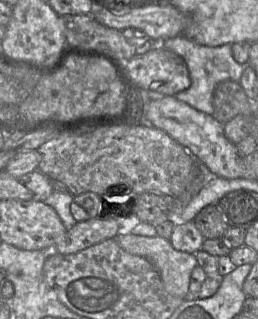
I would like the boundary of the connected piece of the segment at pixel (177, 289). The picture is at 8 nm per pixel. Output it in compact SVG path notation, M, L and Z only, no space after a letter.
M129 233L118 234L114 239L126 252L151 262L169 294L183 298L188 295L190 276L197 266L194 254L174 249L169 240L158 235L147 237Z

